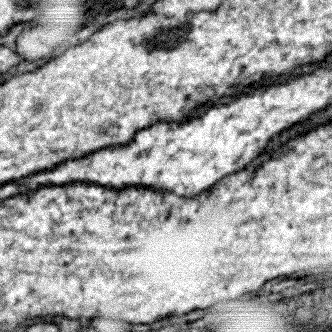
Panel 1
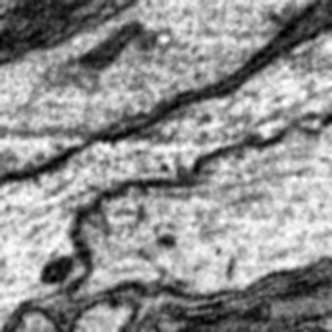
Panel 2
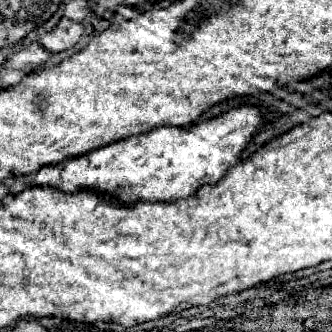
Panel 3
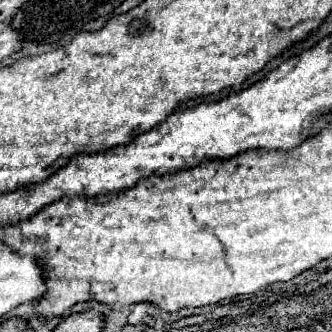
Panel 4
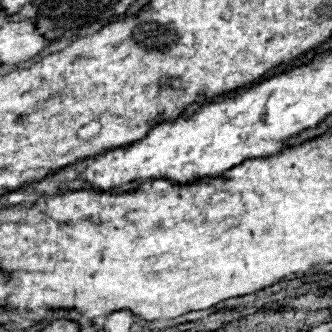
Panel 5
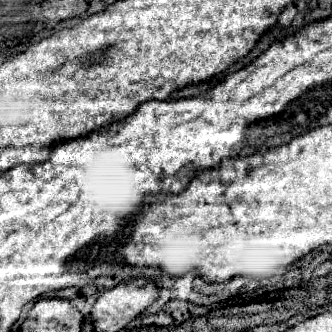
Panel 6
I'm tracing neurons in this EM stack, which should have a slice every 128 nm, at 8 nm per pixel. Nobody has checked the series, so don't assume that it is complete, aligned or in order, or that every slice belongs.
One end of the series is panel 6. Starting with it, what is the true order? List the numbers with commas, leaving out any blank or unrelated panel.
6, 2, 4, 5, 1, 3

